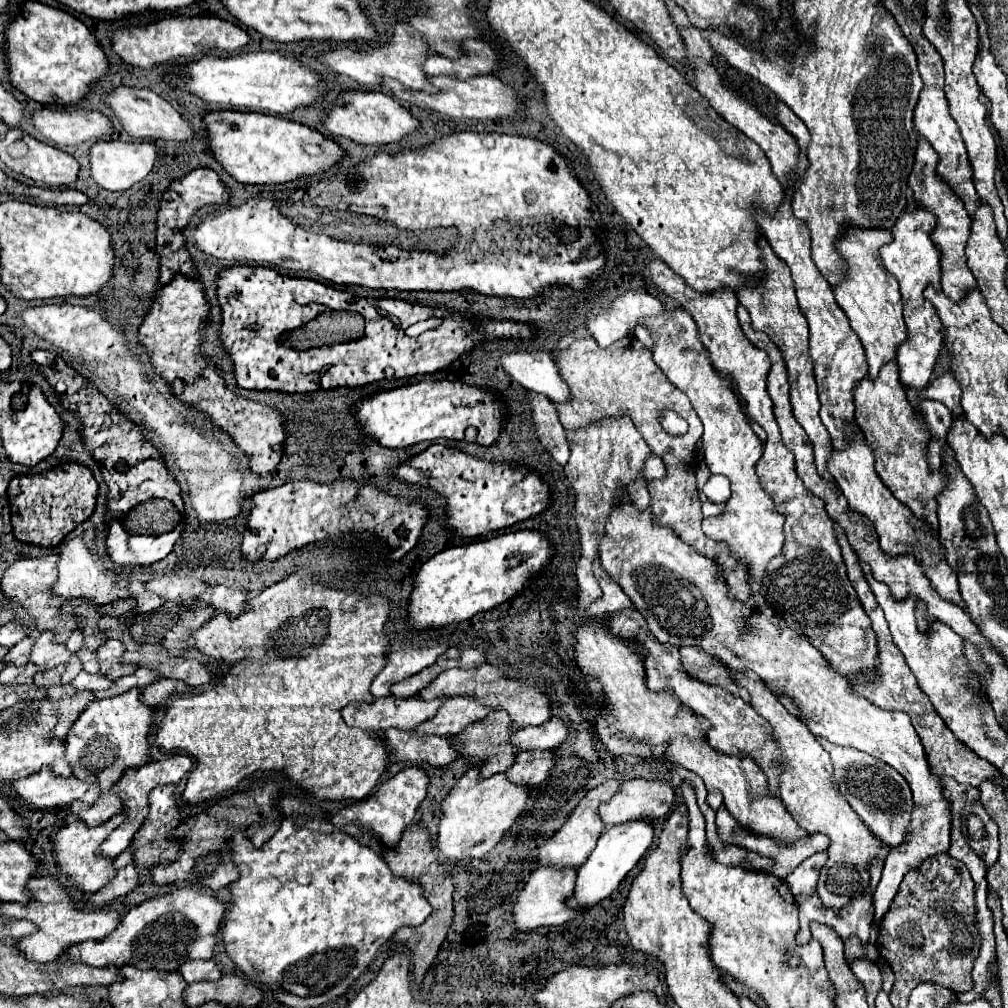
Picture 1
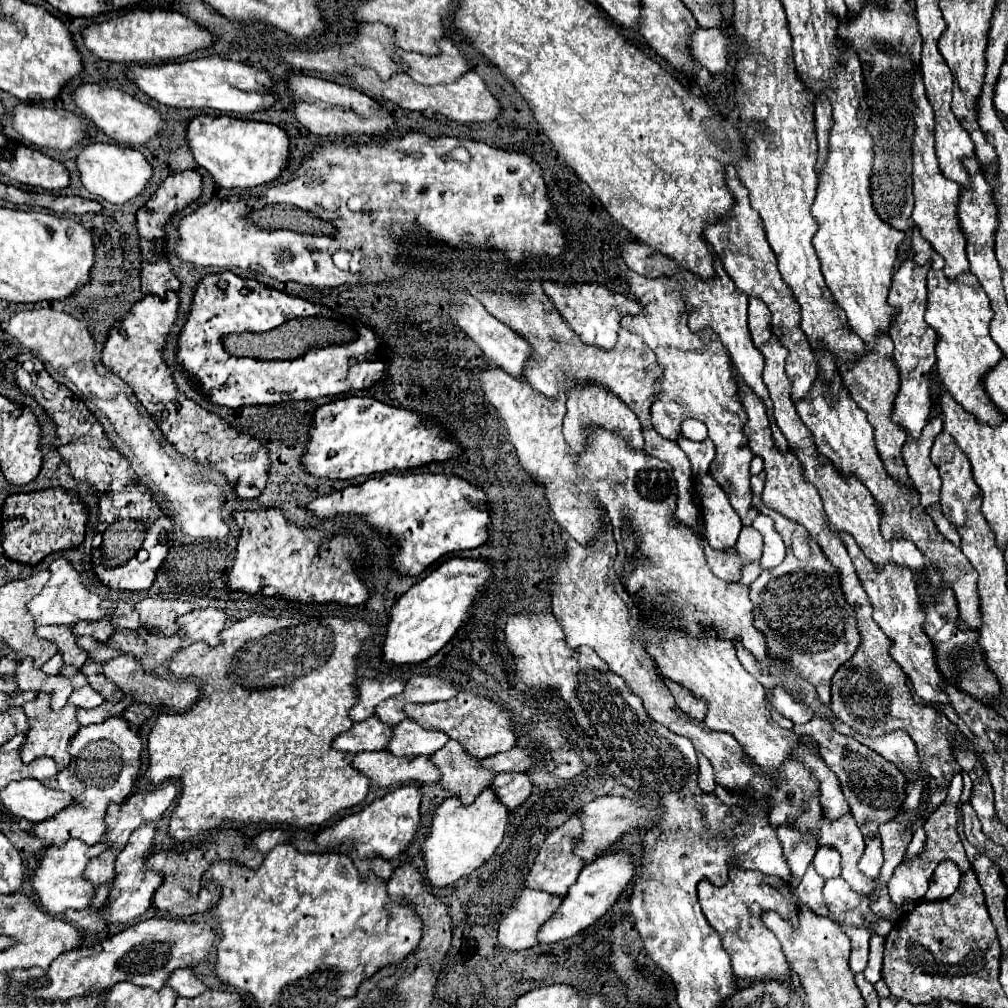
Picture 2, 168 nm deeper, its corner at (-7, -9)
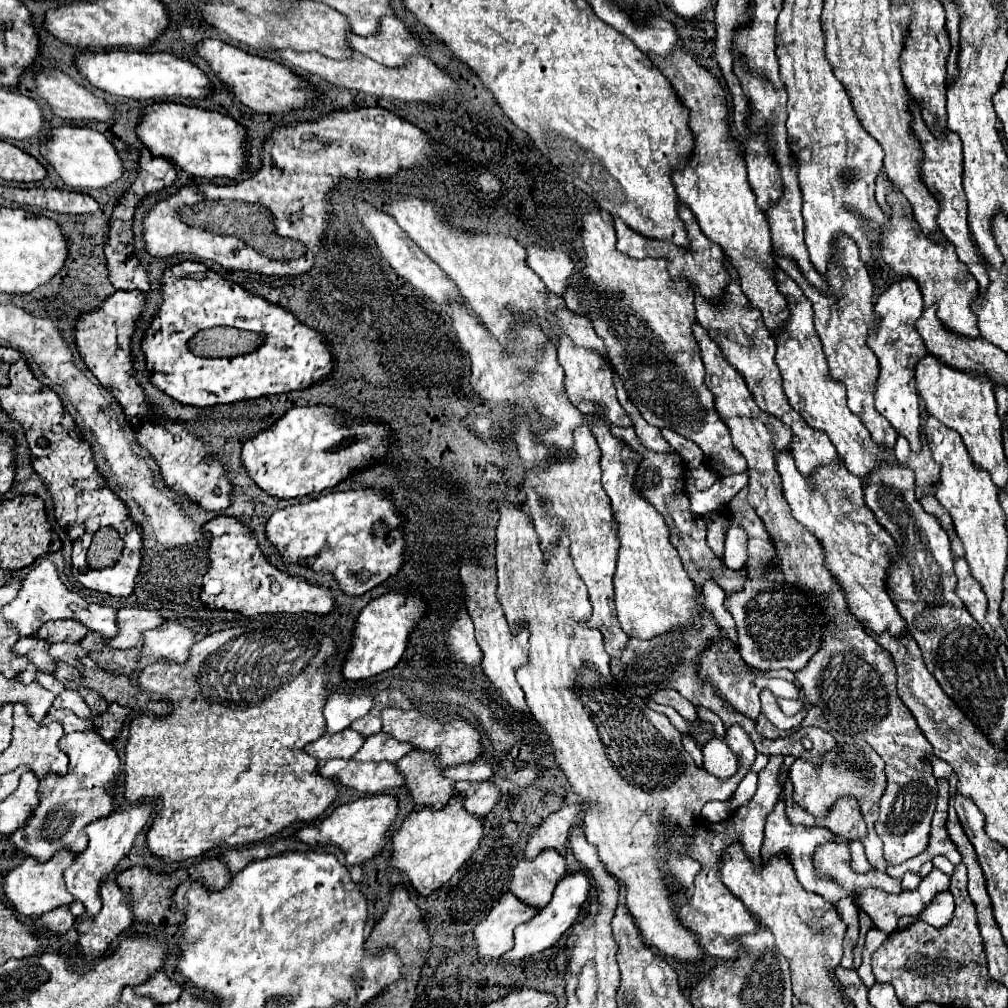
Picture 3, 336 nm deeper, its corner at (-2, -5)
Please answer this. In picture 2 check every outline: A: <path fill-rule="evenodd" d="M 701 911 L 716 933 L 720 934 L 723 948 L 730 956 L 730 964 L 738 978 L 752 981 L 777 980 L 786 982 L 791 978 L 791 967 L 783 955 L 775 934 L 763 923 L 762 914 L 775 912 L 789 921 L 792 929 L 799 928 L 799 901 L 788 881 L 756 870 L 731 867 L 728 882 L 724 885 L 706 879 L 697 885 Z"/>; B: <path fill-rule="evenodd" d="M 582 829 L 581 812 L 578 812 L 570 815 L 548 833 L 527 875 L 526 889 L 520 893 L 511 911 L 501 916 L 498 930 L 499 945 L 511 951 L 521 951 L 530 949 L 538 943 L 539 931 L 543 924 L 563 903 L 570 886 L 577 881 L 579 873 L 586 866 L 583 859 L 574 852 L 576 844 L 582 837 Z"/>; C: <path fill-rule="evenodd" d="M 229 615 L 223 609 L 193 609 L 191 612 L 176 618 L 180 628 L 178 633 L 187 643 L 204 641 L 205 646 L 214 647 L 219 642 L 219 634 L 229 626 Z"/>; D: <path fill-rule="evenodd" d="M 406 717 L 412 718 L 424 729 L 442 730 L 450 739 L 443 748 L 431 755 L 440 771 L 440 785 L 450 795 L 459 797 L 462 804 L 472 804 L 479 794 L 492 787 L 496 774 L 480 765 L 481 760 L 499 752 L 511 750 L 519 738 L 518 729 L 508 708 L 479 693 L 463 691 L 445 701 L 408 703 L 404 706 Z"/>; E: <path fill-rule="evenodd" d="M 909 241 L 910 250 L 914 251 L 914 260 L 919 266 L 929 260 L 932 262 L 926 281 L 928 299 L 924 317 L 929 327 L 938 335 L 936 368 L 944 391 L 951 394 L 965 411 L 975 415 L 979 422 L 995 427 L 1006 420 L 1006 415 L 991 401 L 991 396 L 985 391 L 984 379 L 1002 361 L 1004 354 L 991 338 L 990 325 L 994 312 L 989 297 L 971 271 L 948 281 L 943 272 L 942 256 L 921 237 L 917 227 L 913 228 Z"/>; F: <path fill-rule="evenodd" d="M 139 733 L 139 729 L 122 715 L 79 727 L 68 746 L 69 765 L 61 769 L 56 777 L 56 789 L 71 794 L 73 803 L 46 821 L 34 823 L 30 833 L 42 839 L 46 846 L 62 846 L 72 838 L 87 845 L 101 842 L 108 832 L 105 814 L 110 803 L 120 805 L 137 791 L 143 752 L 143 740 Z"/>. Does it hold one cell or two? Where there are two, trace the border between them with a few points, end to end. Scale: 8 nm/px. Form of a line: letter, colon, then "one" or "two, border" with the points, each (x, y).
A: one
B: two, border (526, 887), (542, 889), (563, 898)
C: one
D: two, border (450, 739), (457, 740), (468, 752), (480, 760)
E: one
F: one

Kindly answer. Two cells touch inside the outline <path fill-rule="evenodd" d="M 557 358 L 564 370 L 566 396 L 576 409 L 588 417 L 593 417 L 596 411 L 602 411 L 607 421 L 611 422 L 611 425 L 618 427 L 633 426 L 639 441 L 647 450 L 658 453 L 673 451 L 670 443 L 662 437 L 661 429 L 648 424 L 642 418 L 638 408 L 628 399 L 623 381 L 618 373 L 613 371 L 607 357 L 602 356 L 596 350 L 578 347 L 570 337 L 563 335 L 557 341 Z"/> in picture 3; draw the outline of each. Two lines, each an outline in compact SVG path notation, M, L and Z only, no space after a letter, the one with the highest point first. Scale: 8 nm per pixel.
M563 335L557 341L557 358L564 370L566 396L576 409L588 417L593 417L596 411L602 411L611 425L618 427L633 426L632 420L618 402L617 390L613 382L614 371L607 361L607 357L602 356L596 350L578 347L570 337Z
M613 373L613 382L617 390L617 399L622 406L622 409L628 414L630 420L633 422L633 428L636 431L636 435L641 441L641 444L647 448L647 450L665 453L672 452L673 448L670 447L670 443L665 440L661 435L661 429L651 426L642 418L638 408L634 406L633 402L628 399L626 389L624 388L623 381L619 377L618 373Z

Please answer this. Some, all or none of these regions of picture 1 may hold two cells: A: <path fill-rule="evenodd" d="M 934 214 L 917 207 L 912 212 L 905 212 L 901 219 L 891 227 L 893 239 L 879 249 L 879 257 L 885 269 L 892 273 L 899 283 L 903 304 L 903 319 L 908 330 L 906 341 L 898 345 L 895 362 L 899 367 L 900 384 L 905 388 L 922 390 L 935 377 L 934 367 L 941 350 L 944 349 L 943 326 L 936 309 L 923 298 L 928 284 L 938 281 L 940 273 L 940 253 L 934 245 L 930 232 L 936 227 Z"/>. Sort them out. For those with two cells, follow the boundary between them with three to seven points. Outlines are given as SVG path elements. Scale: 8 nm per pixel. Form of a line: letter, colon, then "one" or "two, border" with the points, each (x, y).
A: one

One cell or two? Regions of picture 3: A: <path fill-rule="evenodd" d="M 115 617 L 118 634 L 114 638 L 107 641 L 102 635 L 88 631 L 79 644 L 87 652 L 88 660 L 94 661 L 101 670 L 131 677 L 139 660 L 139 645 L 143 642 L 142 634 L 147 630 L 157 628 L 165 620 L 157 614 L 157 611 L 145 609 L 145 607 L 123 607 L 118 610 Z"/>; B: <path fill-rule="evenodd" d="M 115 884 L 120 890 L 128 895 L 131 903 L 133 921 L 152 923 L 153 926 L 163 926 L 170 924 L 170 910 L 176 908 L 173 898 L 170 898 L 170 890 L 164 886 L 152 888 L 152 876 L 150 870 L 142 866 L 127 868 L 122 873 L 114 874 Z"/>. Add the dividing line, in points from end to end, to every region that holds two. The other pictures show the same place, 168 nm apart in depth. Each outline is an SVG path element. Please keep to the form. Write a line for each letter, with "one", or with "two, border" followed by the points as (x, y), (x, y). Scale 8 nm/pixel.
A: two, border (107, 641), (112, 648), (117, 649), (138, 647)
B: one

